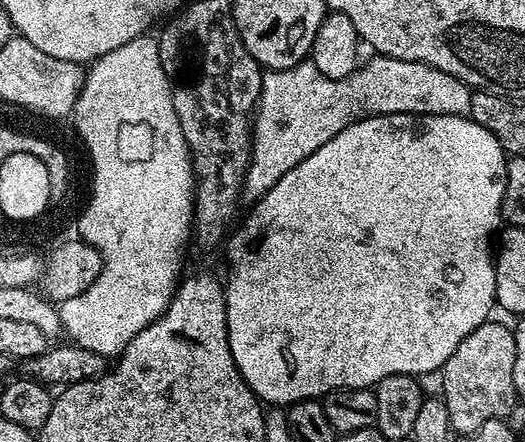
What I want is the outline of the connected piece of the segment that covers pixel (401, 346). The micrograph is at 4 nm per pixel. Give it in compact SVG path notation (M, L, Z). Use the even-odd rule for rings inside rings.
M370 115L347 125L311 157L299 161L291 173L283 173L271 190L254 202L257 204L245 224L234 233L233 240L232 235L228 240L229 284L226 282L223 287L231 357L262 404L288 405L345 388L372 388L388 375L425 377L428 371L444 367L459 341L486 323L489 310L495 307L495 236L503 223L506 162L507 153L495 136L466 116Z

